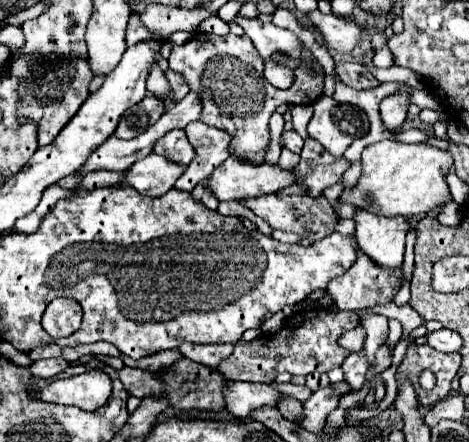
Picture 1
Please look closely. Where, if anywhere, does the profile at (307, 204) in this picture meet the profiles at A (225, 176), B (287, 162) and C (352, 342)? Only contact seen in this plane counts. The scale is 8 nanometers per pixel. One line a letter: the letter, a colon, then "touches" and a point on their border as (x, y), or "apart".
A: touches (258, 196)
B: apart
C: apart

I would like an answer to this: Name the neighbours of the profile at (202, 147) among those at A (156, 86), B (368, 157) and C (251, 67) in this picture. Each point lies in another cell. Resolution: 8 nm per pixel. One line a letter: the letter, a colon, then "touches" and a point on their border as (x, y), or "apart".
A: apart
B: apart
C: touches (220, 129)

